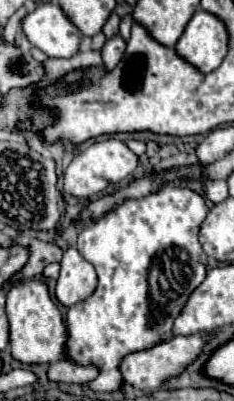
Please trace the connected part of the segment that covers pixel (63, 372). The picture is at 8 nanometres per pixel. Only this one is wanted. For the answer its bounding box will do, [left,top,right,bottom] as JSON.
[48,361,96,383]

